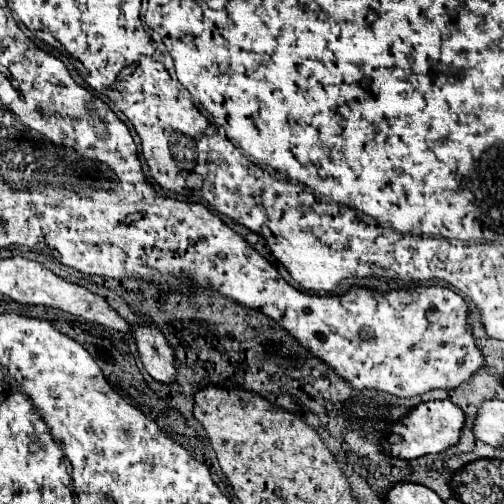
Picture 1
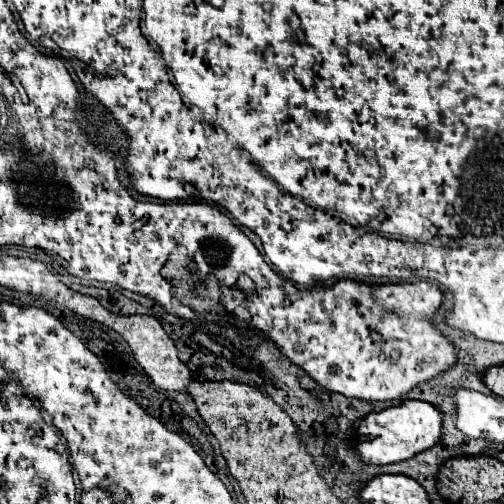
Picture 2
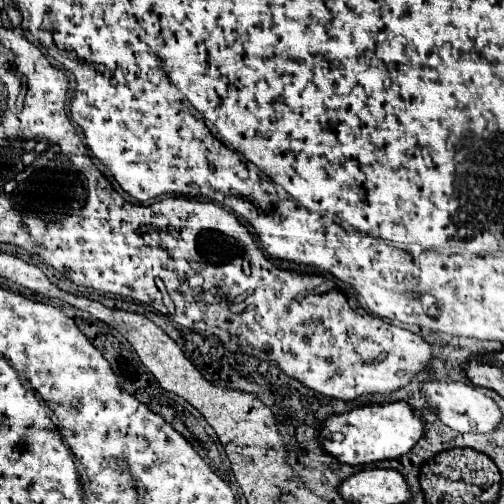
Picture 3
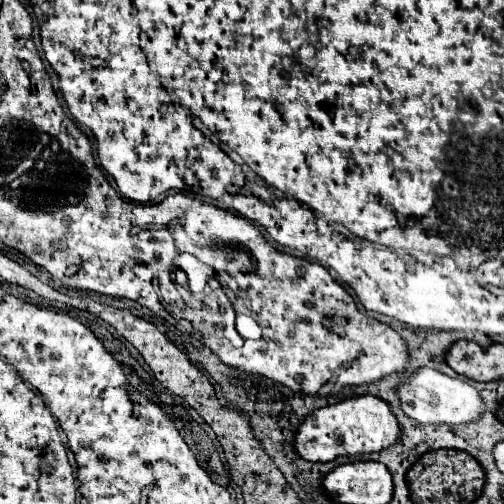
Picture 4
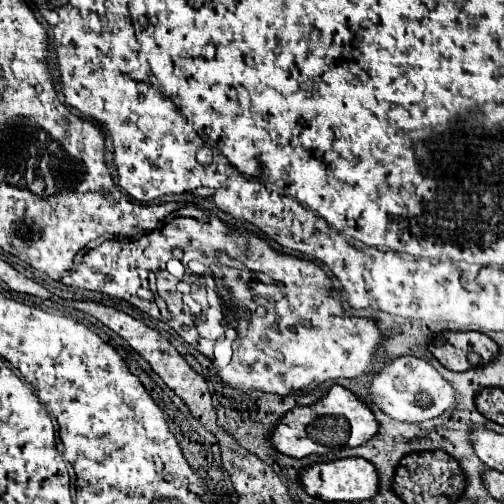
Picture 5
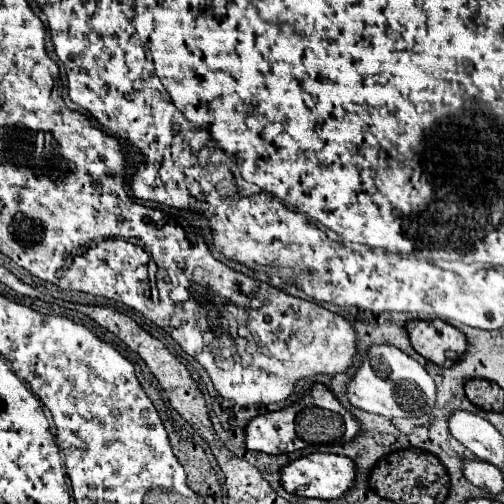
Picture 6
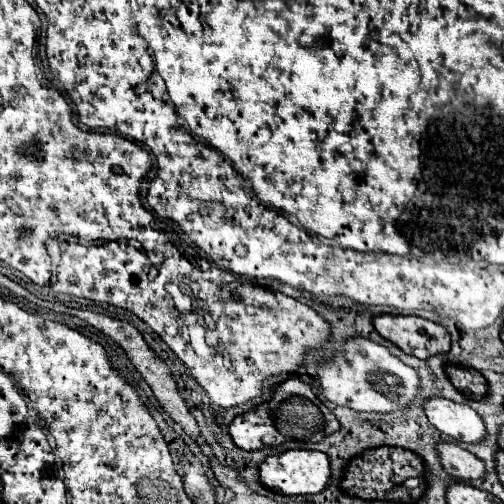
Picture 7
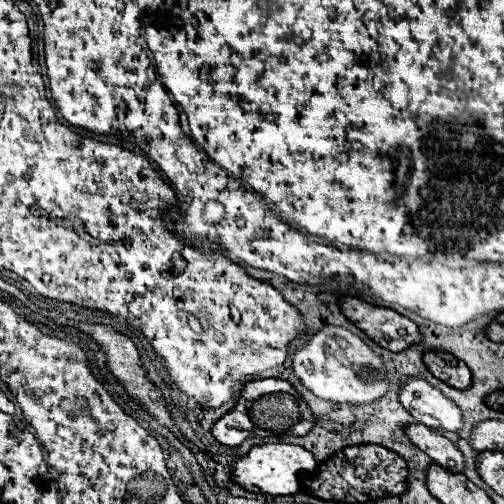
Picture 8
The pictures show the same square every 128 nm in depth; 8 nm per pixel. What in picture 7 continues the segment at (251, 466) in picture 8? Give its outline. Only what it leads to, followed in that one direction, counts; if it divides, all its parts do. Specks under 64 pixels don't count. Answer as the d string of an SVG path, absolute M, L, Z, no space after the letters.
M294 448L294 450L282 452L280 456L266 456L264 462L260 462L258 466L258 476L260 476L260 484L284 496L318 494L324 490L326 480L330 478L330 462L324 452Z

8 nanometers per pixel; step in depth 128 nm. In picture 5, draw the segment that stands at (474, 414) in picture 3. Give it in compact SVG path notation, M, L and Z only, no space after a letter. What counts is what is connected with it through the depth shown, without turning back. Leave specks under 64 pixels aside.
M398 356L382 370L378 370L368 386L368 396L386 416L402 422L430 420L434 416L440 416L440 412L454 408L456 402L452 386L444 382L428 362L414 356Z

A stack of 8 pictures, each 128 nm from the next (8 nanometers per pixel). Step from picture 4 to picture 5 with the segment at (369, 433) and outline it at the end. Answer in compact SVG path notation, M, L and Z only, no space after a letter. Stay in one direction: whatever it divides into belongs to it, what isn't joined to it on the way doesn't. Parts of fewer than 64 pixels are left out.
M330 386L326 396L310 406L298 406L286 416L282 416L272 430L272 448L278 452L292 456L292 458L304 458L308 454L326 454L328 450L346 448L346 446L360 446L366 444L368 438L372 438L378 432L378 422L370 408L358 400L350 390L342 386Z

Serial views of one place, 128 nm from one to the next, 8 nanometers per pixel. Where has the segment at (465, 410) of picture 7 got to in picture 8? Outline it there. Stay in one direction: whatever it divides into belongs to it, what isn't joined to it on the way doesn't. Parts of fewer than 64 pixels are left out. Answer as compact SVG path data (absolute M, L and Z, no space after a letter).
M408 378L400 386L398 396L400 404L412 414L412 418L428 428L458 430L462 426L460 408L422 378Z

